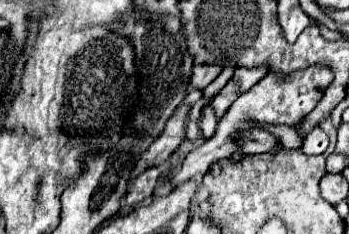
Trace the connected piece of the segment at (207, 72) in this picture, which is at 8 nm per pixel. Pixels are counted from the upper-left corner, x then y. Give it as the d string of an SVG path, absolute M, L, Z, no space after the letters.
M193 65L193 75L191 75L191 89L205 89L217 75L221 73L219 65Z

